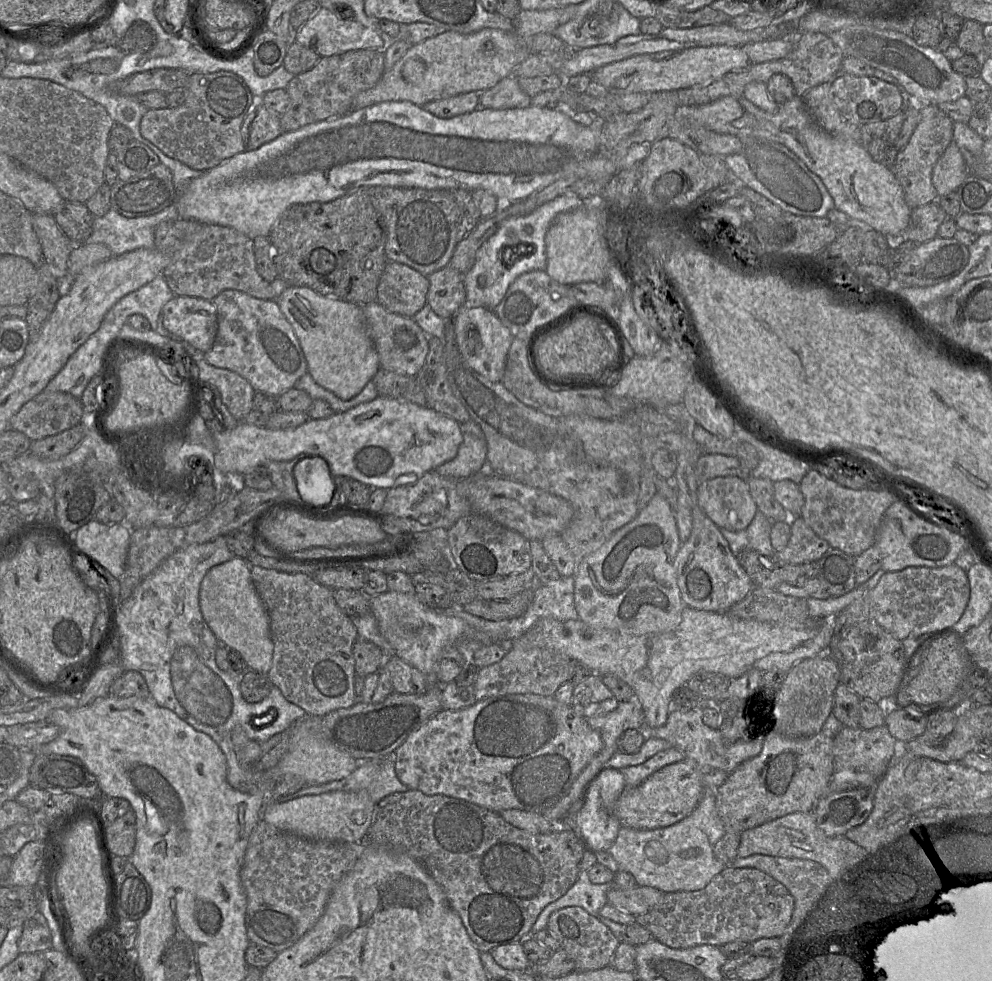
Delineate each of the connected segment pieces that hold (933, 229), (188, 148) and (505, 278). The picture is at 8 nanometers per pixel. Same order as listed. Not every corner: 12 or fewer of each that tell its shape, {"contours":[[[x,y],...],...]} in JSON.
{"contours":[[[938,200],[912,210],[904,237],[932,240],[948,215]],[[230,71],[189,73],[184,103],[140,131],[207,171],[246,150],[254,96]],[[565,193],[505,219],[464,274],[464,305],[493,310],[517,277],[545,270]]]}

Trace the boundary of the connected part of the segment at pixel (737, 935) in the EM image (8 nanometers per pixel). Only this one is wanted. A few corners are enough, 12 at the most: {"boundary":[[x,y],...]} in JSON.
{"boundary":[[726,866],[636,922],[671,948],[780,937],[794,899]]}

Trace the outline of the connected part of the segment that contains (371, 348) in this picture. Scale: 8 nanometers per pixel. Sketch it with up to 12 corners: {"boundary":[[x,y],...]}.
{"boundary":[[276,300],[315,382],[344,400],[380,368],[363,305]]}

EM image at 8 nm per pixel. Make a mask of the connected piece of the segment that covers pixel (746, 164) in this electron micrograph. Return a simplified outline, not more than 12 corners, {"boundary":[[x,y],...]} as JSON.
{"boundary":[[741,137],[733,178],[785,213],[827,217],[833,198],[792,150]]}

